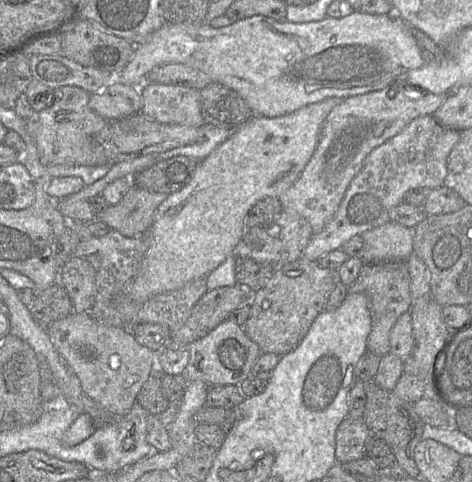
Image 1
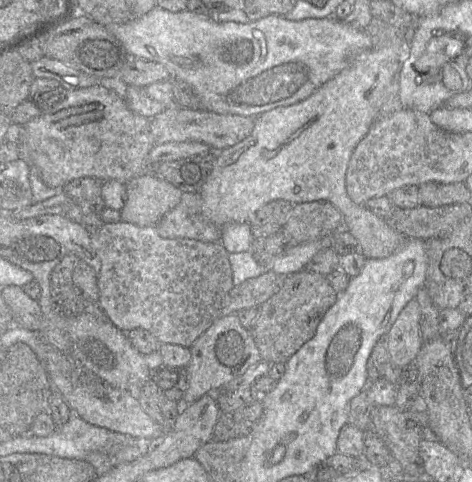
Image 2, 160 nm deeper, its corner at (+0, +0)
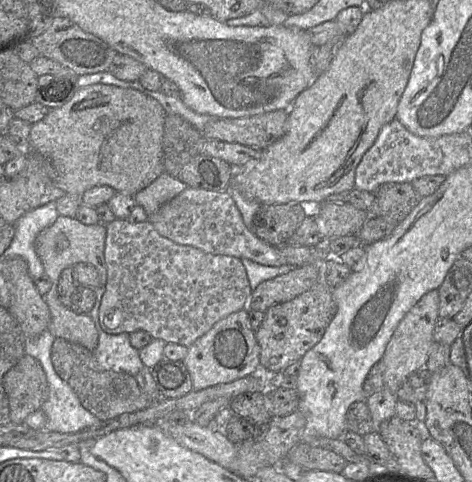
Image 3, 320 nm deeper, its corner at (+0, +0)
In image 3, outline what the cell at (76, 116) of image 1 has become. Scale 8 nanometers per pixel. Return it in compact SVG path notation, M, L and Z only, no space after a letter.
M93 84L79 89L62 106L31 125L29 147L47 159L56 170L56 186L66 195L80 197L95 186L110 186L119 193L134 196L164 172L164 108L155 99L132 89L107 84Z

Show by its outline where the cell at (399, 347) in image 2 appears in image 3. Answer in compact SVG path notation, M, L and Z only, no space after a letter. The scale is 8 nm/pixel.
M432 290L408 311L393 332L382 357L384 386L396 395L400 385L415 371L425 368L434 343L434 327L439 319L439 293Z

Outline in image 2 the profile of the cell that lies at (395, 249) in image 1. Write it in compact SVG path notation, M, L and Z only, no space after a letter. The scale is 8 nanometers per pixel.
M372 18L365 30L372 38L372 49L358 54L347 67L308 98L259 114L247 138L232 147L217 151L217 162L199 191L204 217L223 227L229 223L250 223L252 216L273 200L286 200L292 204L328 201L341 211L343 229L355 237L359 251L366 259L386 258L404 245L405 236L365 206L354 203L346 191L346 172L351 155L379 118L379 110L388 88L394 80L400 82L400 71L410 52L410 43L402 37L402 33L381 20Z

